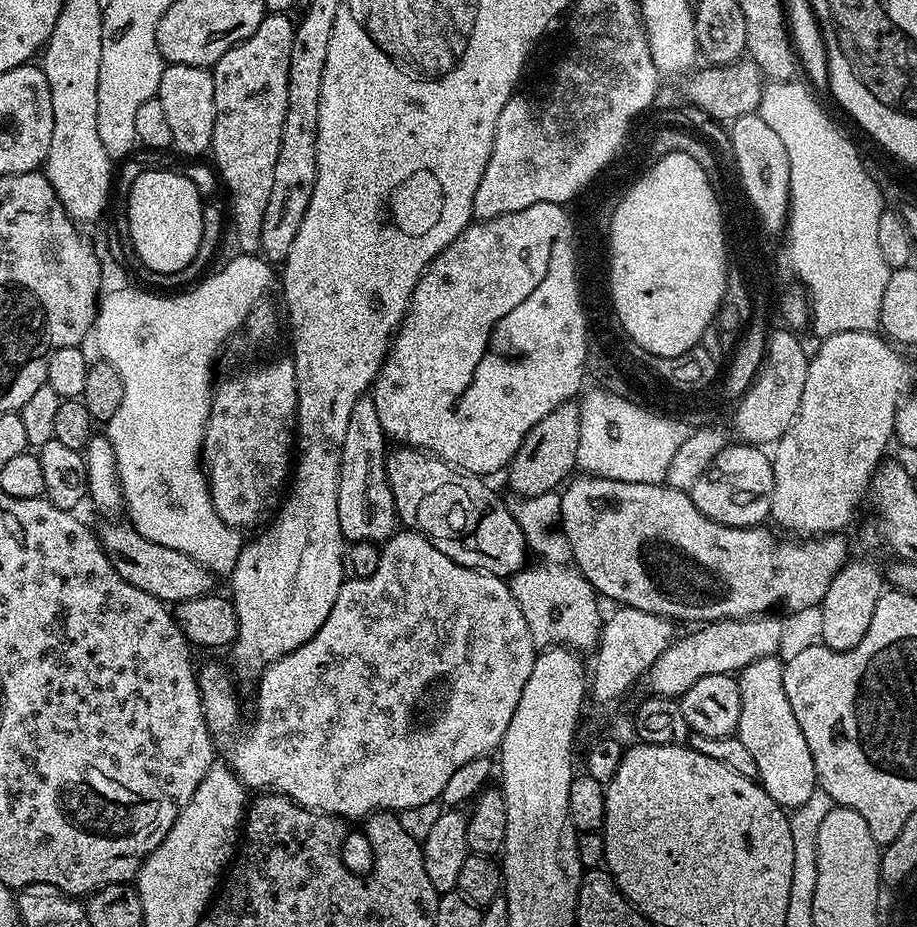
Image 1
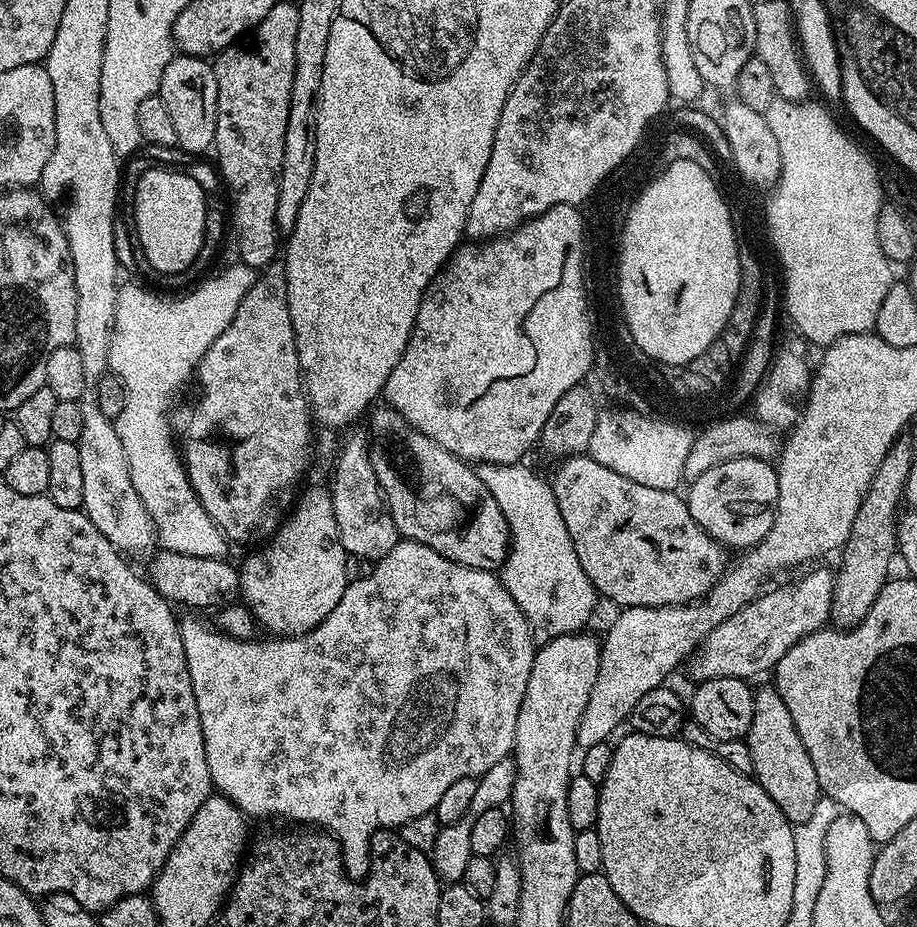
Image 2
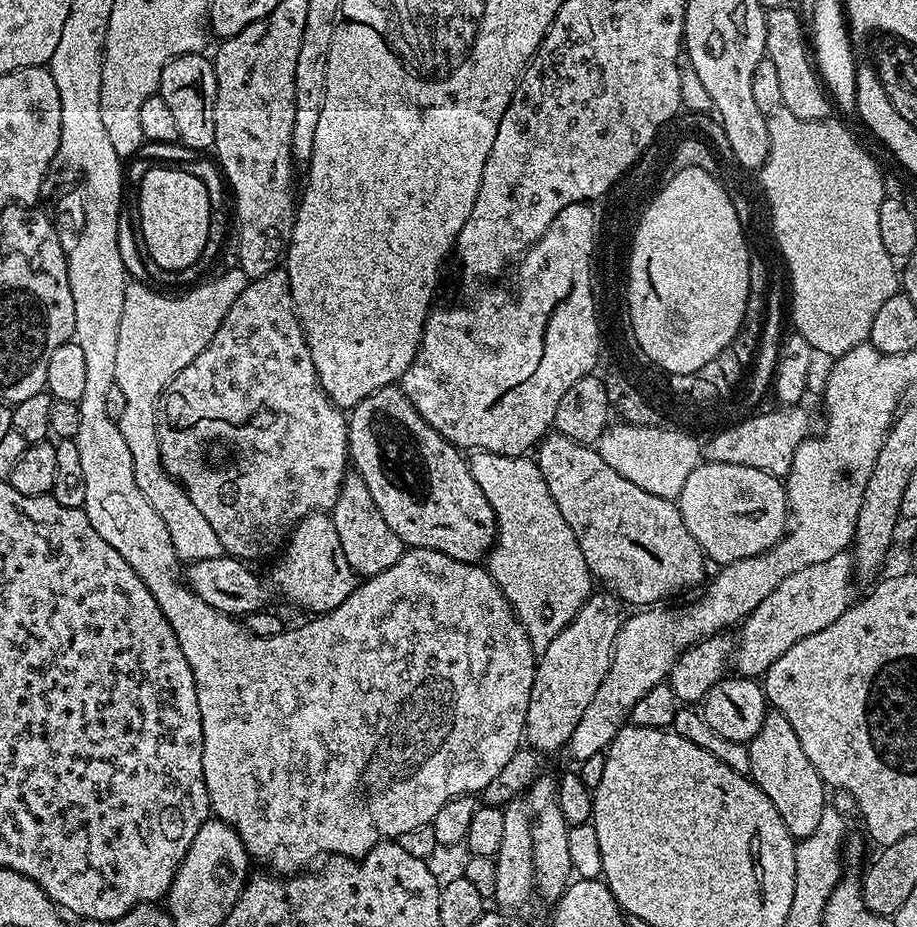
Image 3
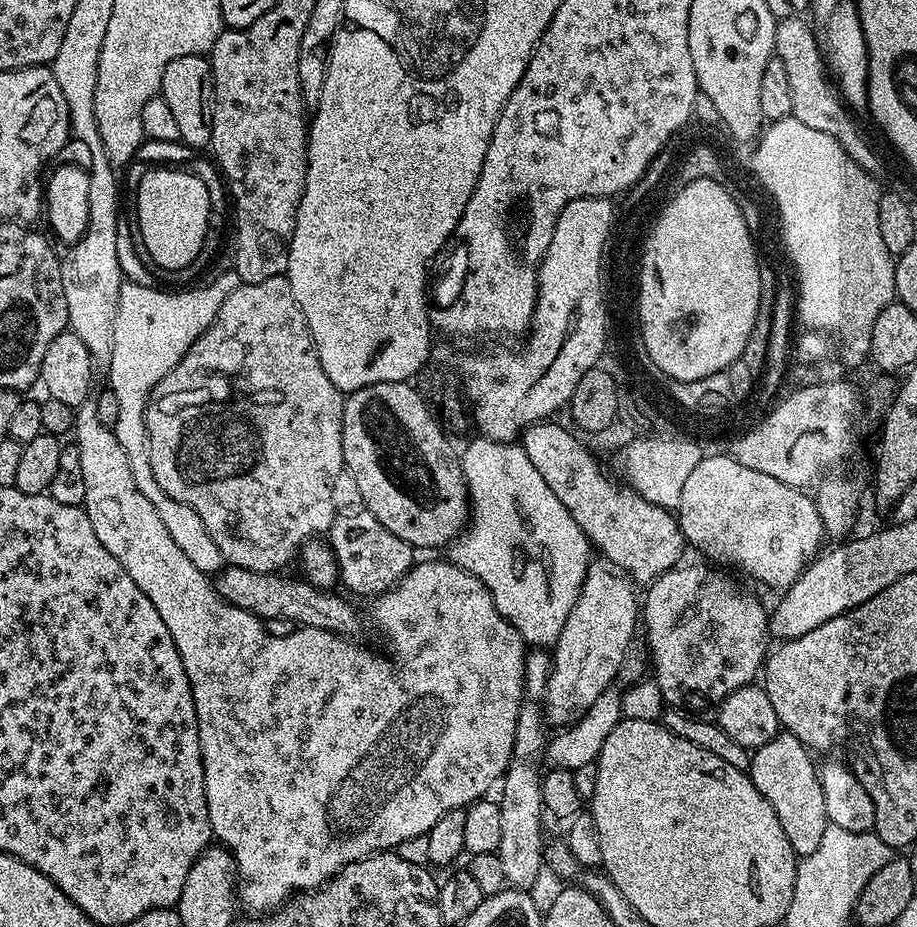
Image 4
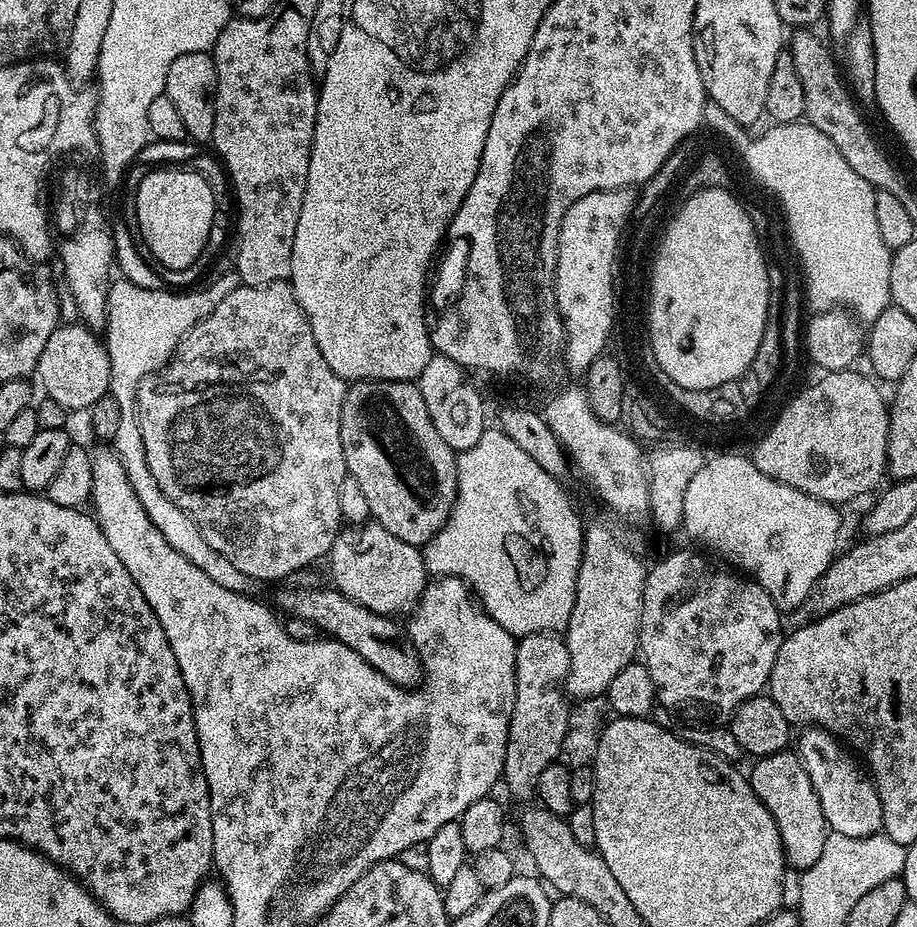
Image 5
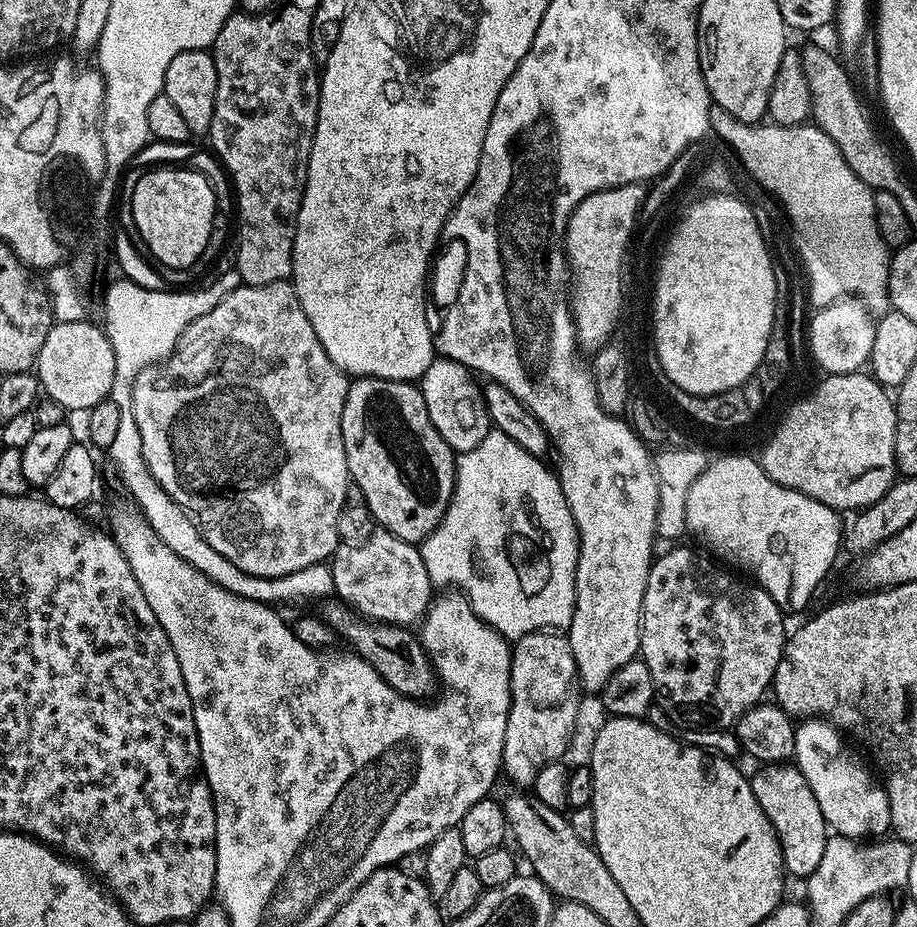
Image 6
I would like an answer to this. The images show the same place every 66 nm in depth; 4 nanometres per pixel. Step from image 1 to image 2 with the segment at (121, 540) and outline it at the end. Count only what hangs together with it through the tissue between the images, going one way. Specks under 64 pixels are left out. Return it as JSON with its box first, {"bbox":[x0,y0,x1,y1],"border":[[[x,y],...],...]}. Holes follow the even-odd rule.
{"bbox":[146,550,240,610],"border":[[[167,550],[157,551],[152,558],[153,560],[148,564],[148,572],[146,571],[147,579],[158,590],[158,594],[165,596],[173,605],[185,604],[188,610],[196,610],[192,608],[219,610],[225,605],[233,603],[240,596],[240,574],[237,565],[235,563],[227,564],[227,559],[218,556],[206,558],[194,554],[178,554]]]}

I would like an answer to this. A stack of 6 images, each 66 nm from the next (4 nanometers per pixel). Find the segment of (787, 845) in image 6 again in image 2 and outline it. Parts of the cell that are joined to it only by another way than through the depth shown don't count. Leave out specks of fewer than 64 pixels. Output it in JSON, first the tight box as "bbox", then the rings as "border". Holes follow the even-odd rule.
{"bbox":[746,687,822,826],"border":[[[775,687],[755,689],[754,718],[750,718],[746,743],[750,758],[754,758],[752,776],[756,783],[770,794],[770,798],[774,798],[774,806],[782,810],[789,824],[795,826],[806,822],[806,818],[814,814],[814,806],[818,806],[822,795],[818,774],[814,774],[814,762],[810,762],[810,754],[806,754],[806,746],[802,746],[802,738],[798,738],[794,718],[790,718],[790,710],[786,710],[786,702],[782,702]]]}

